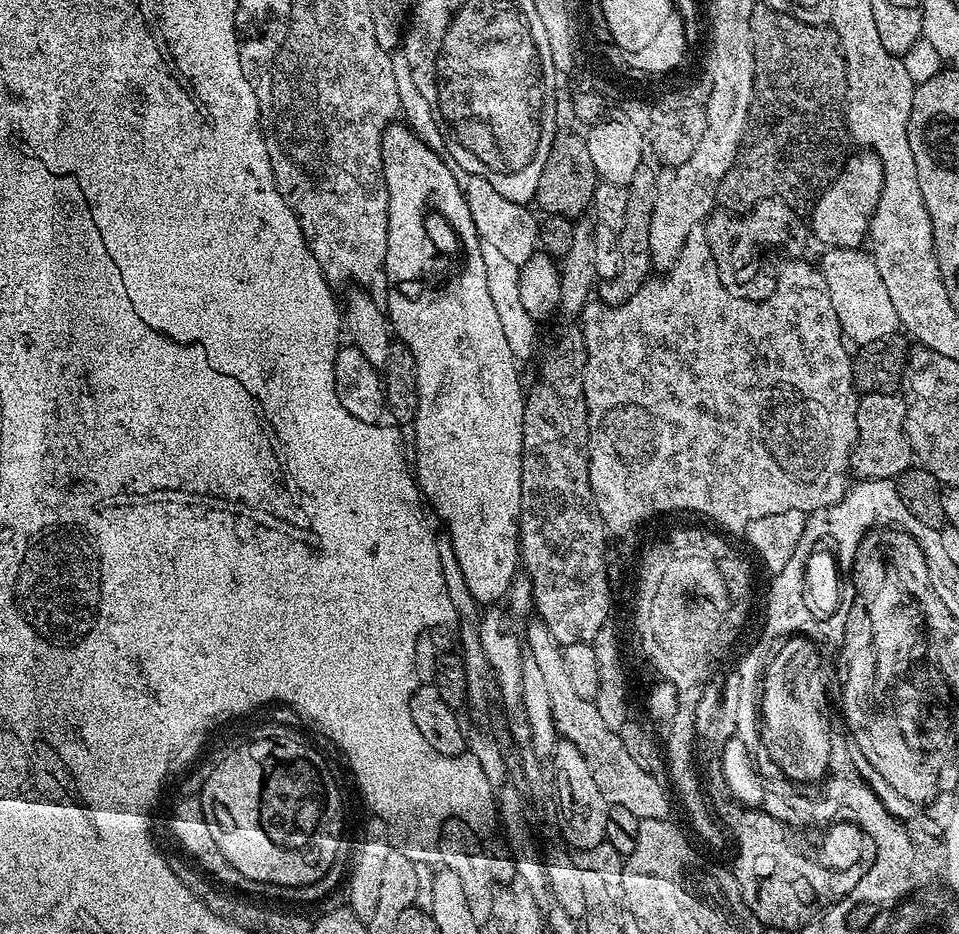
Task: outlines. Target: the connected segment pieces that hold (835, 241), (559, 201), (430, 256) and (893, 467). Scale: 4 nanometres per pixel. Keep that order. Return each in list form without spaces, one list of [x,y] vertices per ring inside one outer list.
[[[872,152],[849,155],[840,177],[818,198],[810,213],[810,232],[828,248],[860,248],[868,236],[872,215],[882,194],[882,162]]]
[[[557,131],[550,146],[546,166],[542,166],[542,178],[538,178],[538,190],[534,201],[535,207],[541,208],[541,213],[579,218],[589,211],[598,177],[594,170],[594,161],[590,158],[587,139],[581,133],[579,136],[577,132]]]
[[[393,122],[382,134],[382,162],[384,177],[390,198],[390,214],[388,215],[388,249],[384,259],[382,276],[388,279],[388,304],[386,315],[395,339],[405,344],[414,354],[414,362],[418,370],[418,414],[414,421],[416,428],[416,456],[414,452],[414,475],[420,486],[420,495],[427,507],[440,515],[442,523],[448,527],[448,536],[452,539],[452,556],[464,575],[464,584],[468,592],[483,606],[496,606],[507,597],[512,581],[521,567],[520,559],[520,503],[522,502],[522,466],[523,466],[523,424],[526,392],[520,389],[520,372],[518,361],[510,354],[510,345],[506,343],[506,333],[502,331],[502,321],[498,318],[498,310],[490,298],[490,289],[486,286],[486,265],[482,263],[482,243],[474,226],[474,218],[470,218],[470,206],[464,197],[461,181],[456,181],[457,173],[450,167],[449,161],[437,149],[424,143],[424,139],[413,132],[404,122]]]
[[[865,392],[856,406],[858,434],[852,448],[850,472],[857,481],[886,479],[895,481],[907,468],[913,467],[912,447],[906,438],[906,406],[903,395],[891,392],[878,394]]]

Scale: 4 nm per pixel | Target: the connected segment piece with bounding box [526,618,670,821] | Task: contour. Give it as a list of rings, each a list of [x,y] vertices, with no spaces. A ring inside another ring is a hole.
[[[533,618],[528,624],[526,652],[530,657],[531,663],[532,660],[536,663],[536,668],[540,671],[537,672],[538,679],[544,683],[546,690],[550,694],[557,733],[574,746],[578,746],[578,750],[582,750],[582,758],[586,758],[586,762],[594,774],[594,782],[598,782],[598,790],[602,790],[602,794],[607,798],[609,805],[626,806],[626,810],[630,810],[630,814],[637,816],[640,821],[668,820],[670,816],[668,814],[669,789],[666,784],[666,789],[664,789],[664,784],[660,781],[661,777],[659,775],[642,770],[642,766],[638,766],[638,762],[634,762],[634,758],[630,758],[630,753],[626,750],[626,746],[622,746],[622,738],[619,731],[606,726],[606,721],[602,718],[602,714],[598,714],[596,701],[582,698],[581,695],[574,692],[574,685],[570,682],[570,677],[566,670],[566,662],[564,661],[561,645],[557,644],[555,638],[550,634],[550,630],[544,625],[544,621],[539,618]]]

